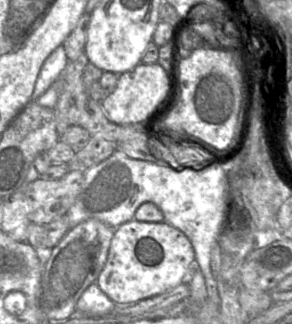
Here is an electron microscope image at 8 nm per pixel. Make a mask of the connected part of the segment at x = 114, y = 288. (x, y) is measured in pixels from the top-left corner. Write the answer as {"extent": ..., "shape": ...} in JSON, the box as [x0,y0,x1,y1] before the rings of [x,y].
{"extent":[96,219,195,305],"shape":[[[131,219],[114,229],[107,261],[96,284],[116,305],[127,305],[166,292],[190,275],[195,253],[187,236],[167,222]]]}

